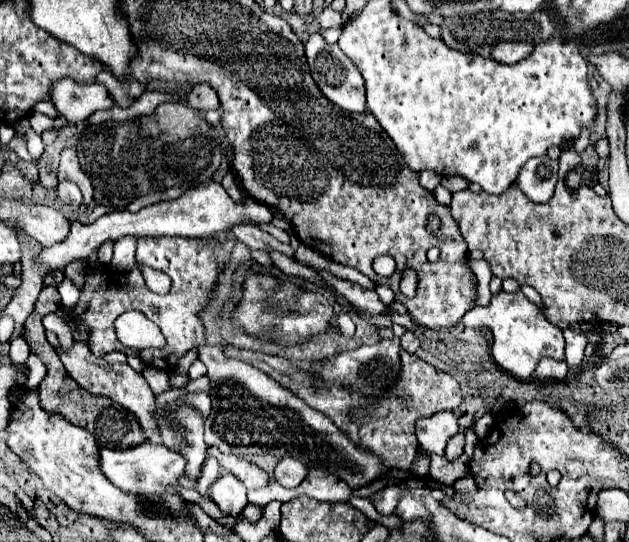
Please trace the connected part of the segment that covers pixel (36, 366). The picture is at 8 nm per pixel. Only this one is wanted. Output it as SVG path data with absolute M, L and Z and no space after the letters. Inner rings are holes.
M32 352L30 358L28 358L28 366L30 366L30 378L28 378L26 388L36 388L36 384L38 384L40 380L44 380L44 372L46 372L46 368L44 368L42 360L40 360L34 352Z

